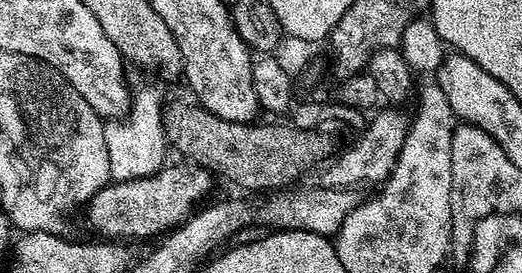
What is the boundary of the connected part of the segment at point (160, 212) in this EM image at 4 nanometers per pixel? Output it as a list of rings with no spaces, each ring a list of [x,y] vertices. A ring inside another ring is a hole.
[[[193,163],[167,164],[150,177],[117,181],[105,185],[85,206],[86,221],[102,239],[156,237],[178,228],[207,200],[215,179],[212,173]],[[202,201],[202,202],[201,202]]]

